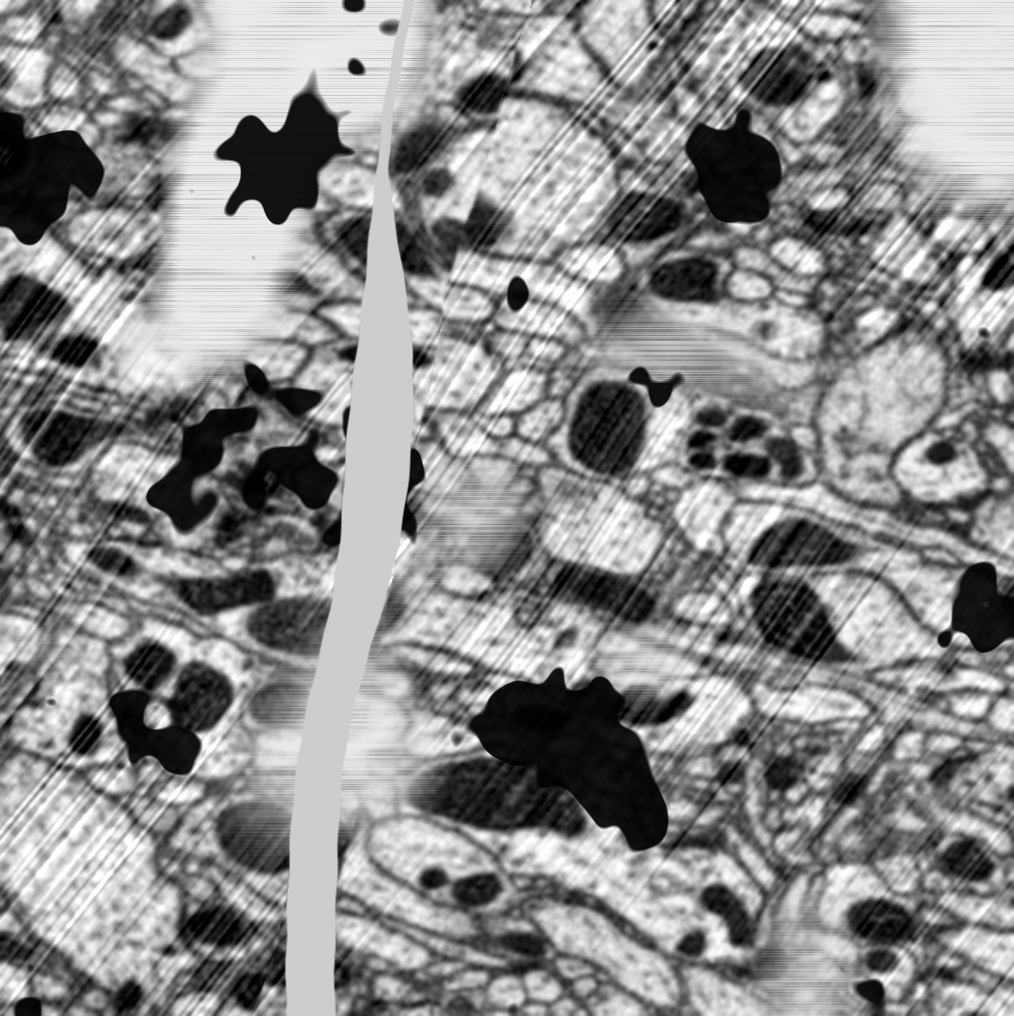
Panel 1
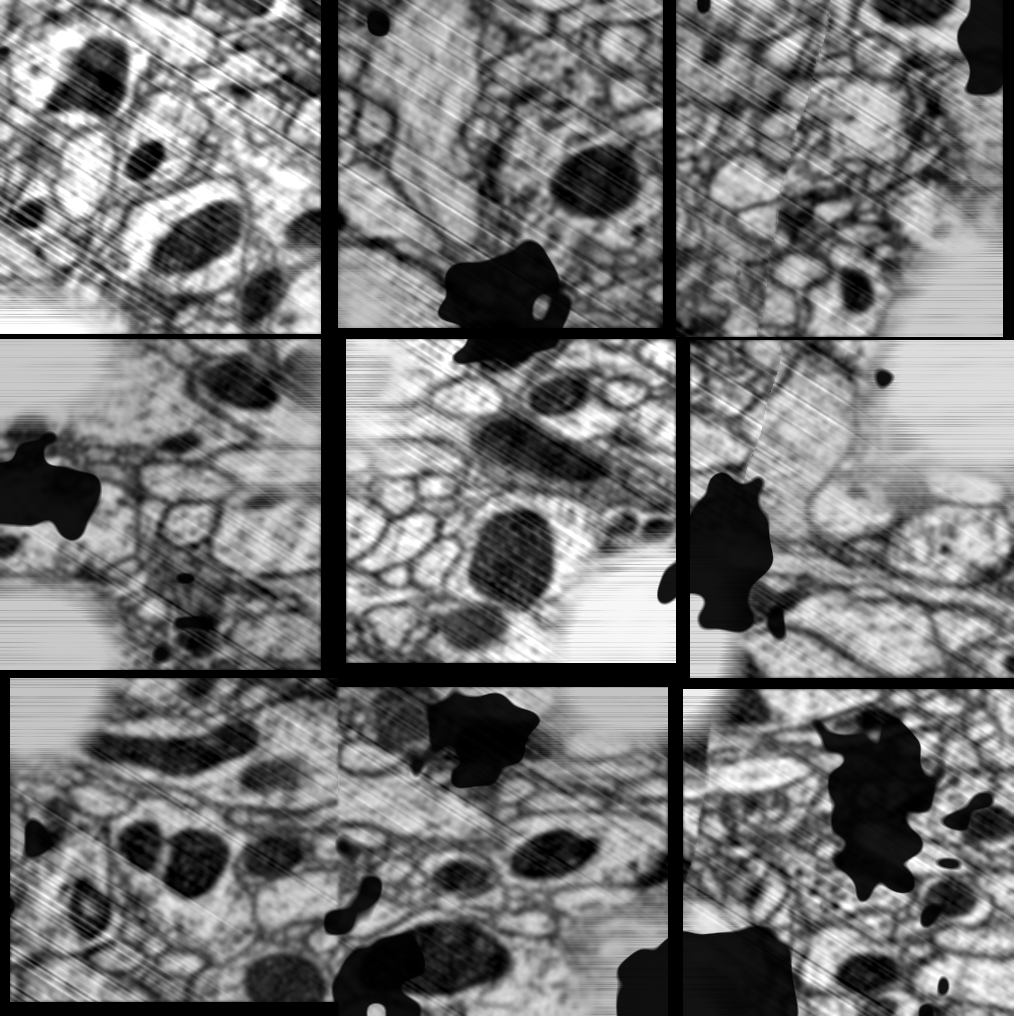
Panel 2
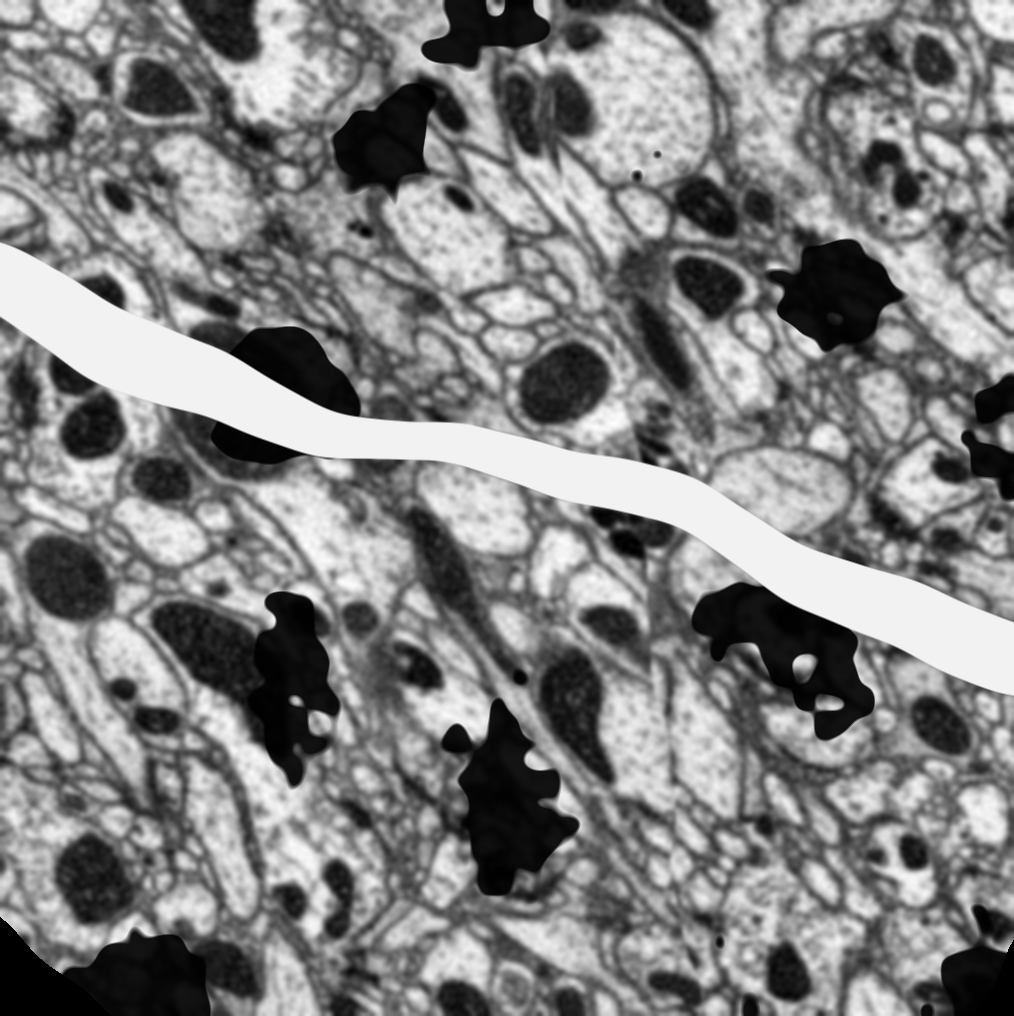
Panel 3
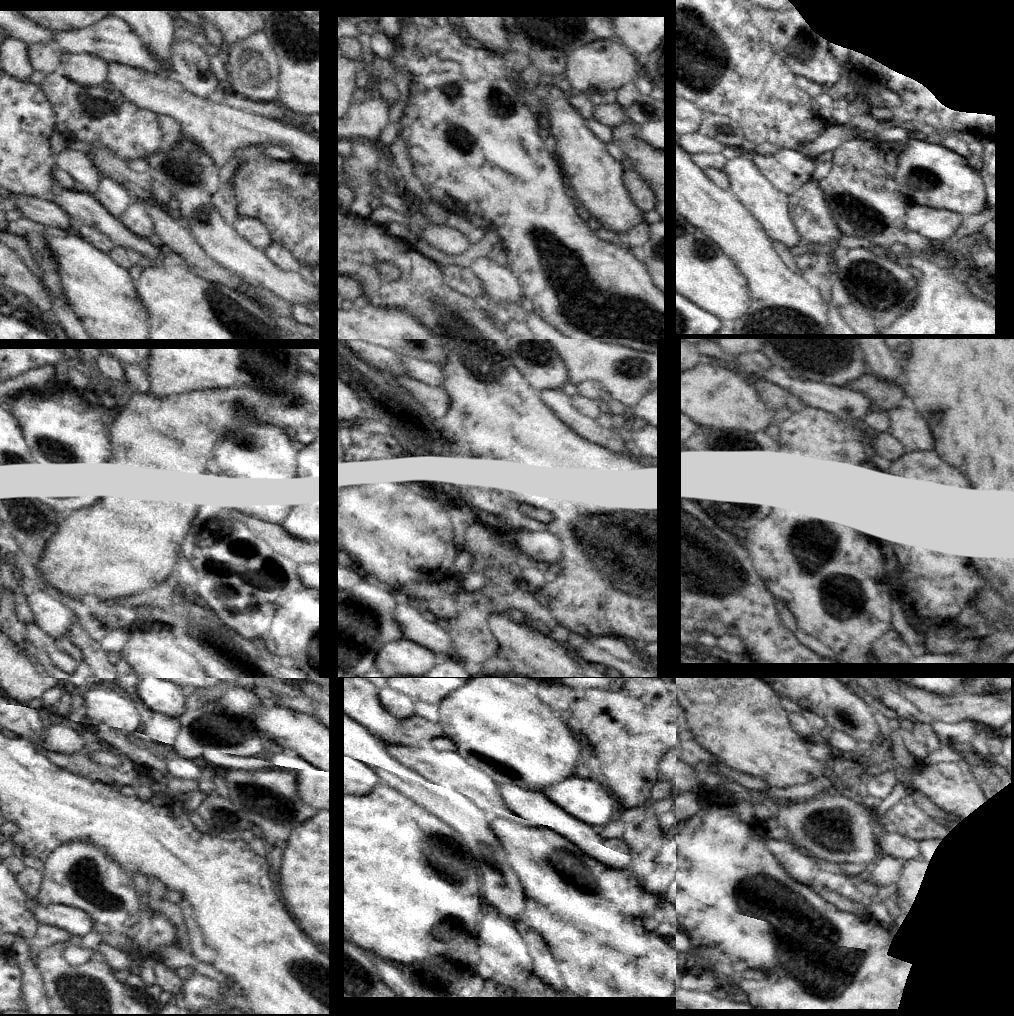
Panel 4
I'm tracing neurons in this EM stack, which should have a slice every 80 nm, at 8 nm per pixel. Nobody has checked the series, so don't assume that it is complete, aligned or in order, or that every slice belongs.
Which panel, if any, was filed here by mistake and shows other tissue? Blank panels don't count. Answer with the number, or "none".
none

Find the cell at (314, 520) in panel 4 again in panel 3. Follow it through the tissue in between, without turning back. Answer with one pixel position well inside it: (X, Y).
(562, 549)

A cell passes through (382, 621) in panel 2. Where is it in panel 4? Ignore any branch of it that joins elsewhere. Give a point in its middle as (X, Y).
(473, 640)

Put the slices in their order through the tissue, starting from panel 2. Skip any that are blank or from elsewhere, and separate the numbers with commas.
2, 1, 3, 4

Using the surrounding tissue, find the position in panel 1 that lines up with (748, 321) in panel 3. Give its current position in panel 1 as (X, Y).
(747, 281)

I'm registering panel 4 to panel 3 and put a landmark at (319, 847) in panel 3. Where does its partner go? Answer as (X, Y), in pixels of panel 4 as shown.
(486, 165)

